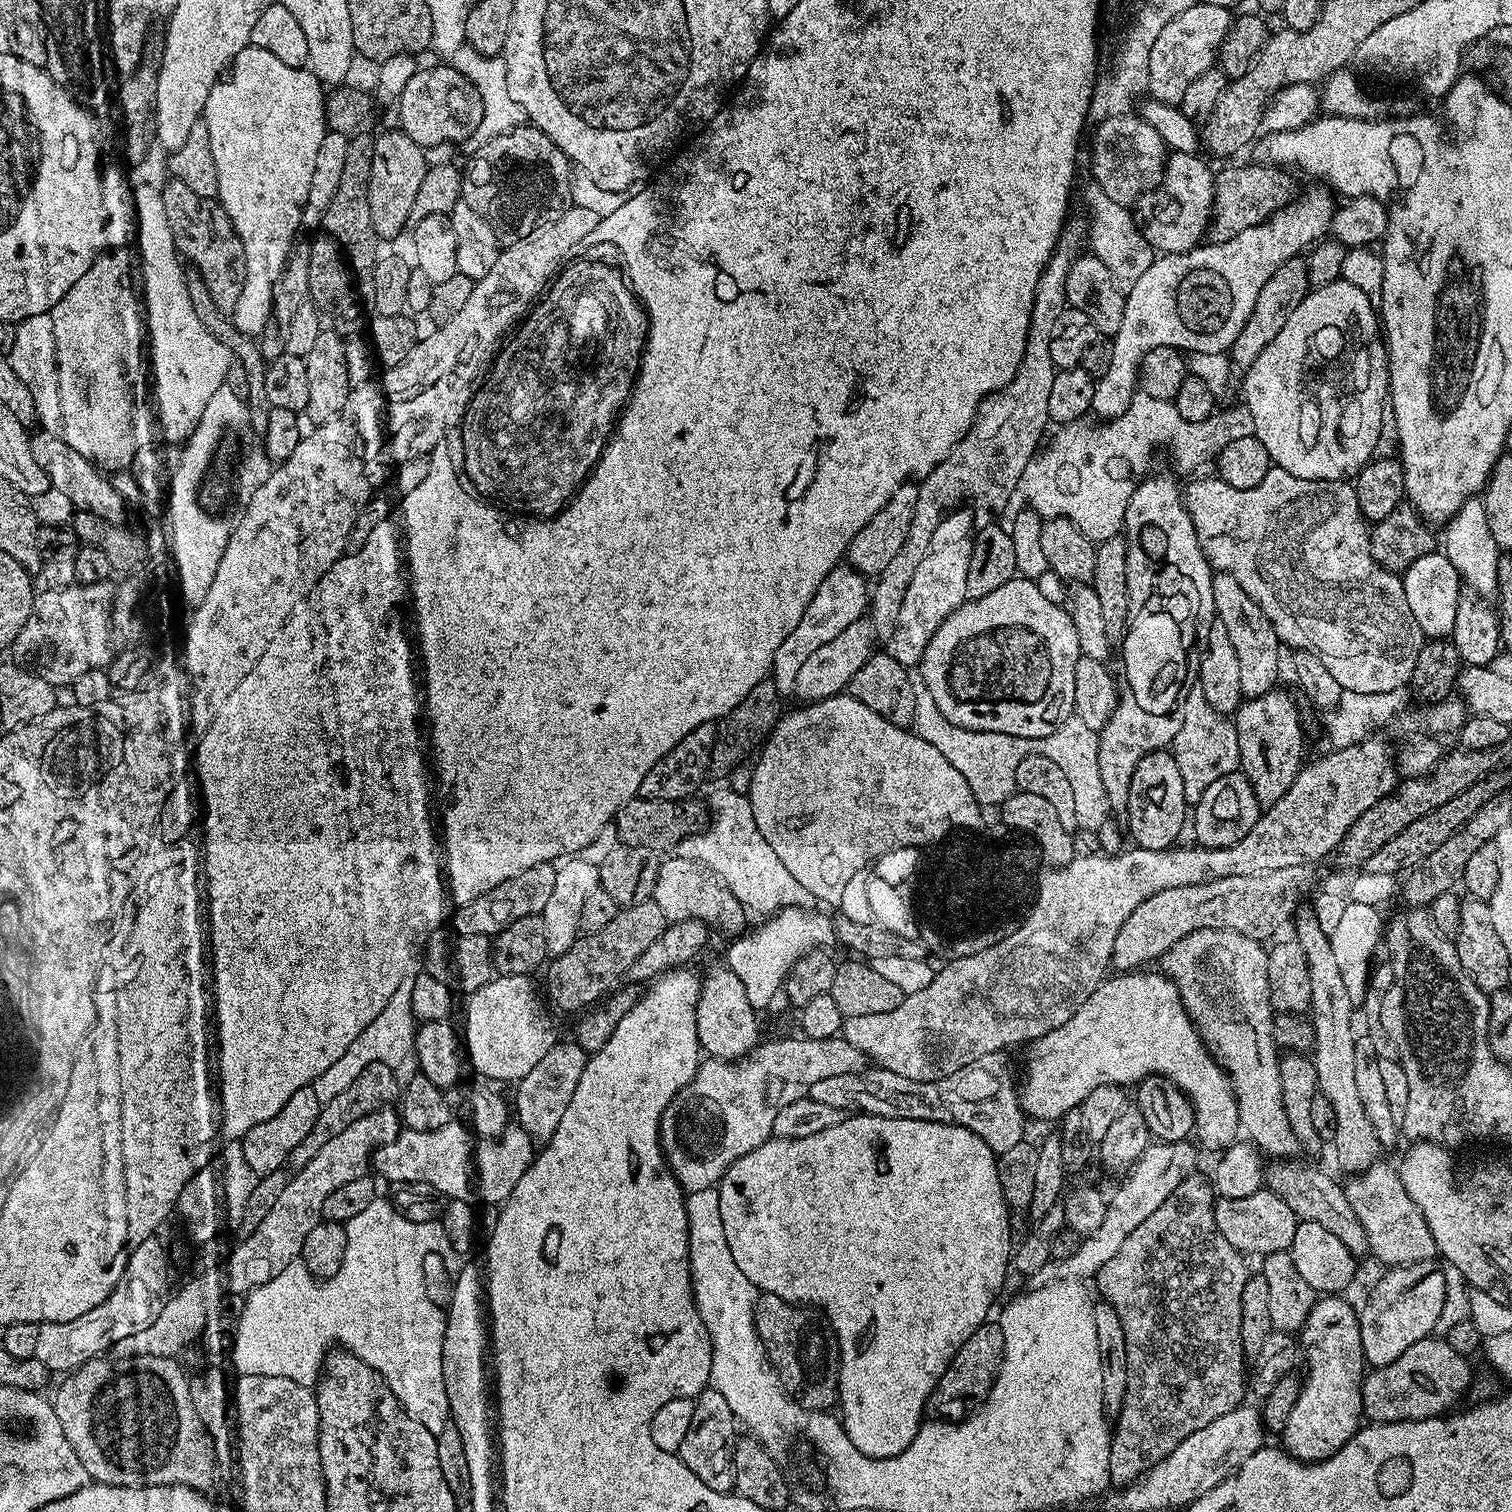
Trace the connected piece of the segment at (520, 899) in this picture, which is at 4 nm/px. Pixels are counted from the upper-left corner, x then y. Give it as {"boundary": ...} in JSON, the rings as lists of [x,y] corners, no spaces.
{"boundary":[[[555,863],[530,866],[530,870],[522,870],[522,874],[514,874],[514,878],[502,882],[502,886],[494,886],[494,890],[486,890],[486,894],[474,898],[469,904],[463,904],[452,913],[451,931],[463,936],[495,938],[499,932],[506,930],[506,926],[527,916],[541,915],[551,892],[554,891],[556,870]]]}

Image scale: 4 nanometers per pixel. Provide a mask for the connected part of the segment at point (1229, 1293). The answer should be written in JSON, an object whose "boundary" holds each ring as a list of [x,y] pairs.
{"boundary":[[[1196,1174],[1186,1177],[1178,1186],[1178,1190],[1174,1190],[1174,1194],[1170,1194],[1170,1198],[1166,1198],[1166,1202],[1162,1202],[1162,1206],[1158,1206],[1158,1210],[1154,1210],[1154,1214],[1150,1214],[1150,1218],[1146,1218],[1146,1222],[1142,1222],[1142,1226],[1138,1226],[1134,1234],[1130,1234],[1130,1238],[1126,1238],[1126,1242],[1122,1242],[1118,1254],[1114,1254],[1114,1258],[1110,1258],[1110,1262],[1106,1262],[1106,1266],[1102,1266],[1094,1277],[1097,1288],[1095,1291],[1104,1295],[1101,1296],[1103,1303],[1114,1306],[1118,1318],[1122,1318],[1122,1331],[1126,1333],[1126,1394],[1122,1410],[1114,1420],[1110,1446],[1110,1478],[1116,1486],[1127,1486],[1139,1480],[1145,1472],[1162,1462],[1162,1458],[1171,1454],[1178,1442],[1182,1442],[1182,1438],[1194,1434],[1194,1430],[1202,1430],[1202,1426],[1210,1426],[1214,1418],[1222,1418],[1222,1414],[1241,1407],[1243,1400],[1240,1399],[1244,1396],[1244,1390],[1246,1394],[1246,1357],[1242,1350],[1242,1290],[1249,1273],[1244,1272],[1245,1257],[1237,1248],[1230,1246],[1230,1242],[1226,1242],[1226,1238],[1222,1238],[1222,1234],[1216,1228],[1213,1185],[1207,1179],[1199,1180],[1198,1177]]]}

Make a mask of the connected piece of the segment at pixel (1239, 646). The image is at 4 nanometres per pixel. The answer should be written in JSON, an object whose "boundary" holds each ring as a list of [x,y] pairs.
{"boundary":[[[1216,572],[1212,580],[1215,615],[1218,617],[1219,623],[1226,626],[1230,646],[1234,646],[1234,650],[1238,654],[1238,674],[1242,677],[1242,697],[1251,698],[1273,691],[1277,687],[1276,679],[1280,676],[1280,640],[1276,637],[1279,636],[1278,629],[1266,618],[1266,614],[1260,609],[1258,602],[1254,602],[1254,598],[1250,598],[1250,594],[1246,594],[1246,590],[1242,590],[1242,586],[1238,586],[1238,578],[1234,578],[1231,572]]]}

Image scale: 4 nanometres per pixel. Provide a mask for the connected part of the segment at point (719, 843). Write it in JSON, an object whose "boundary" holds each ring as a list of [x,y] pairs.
{"boundary":[[[724,786],[713,794],[710,823],[707,827],[676,845],[674,852],[682,858],[701,860],[703,864],[710,866],[710,870],[714,870],[714,874],[731,890],[734,898],[738,898],[738,902],[753,913],[775,914],[784,908],[813,907],[810,890],[801,886],[794,874],[790,874],[790,870],[782,866],[778,854],[770,850],[770,842],[762,838],[754,822],[754,810],[747,795],[735,792],[731,786]]]}

